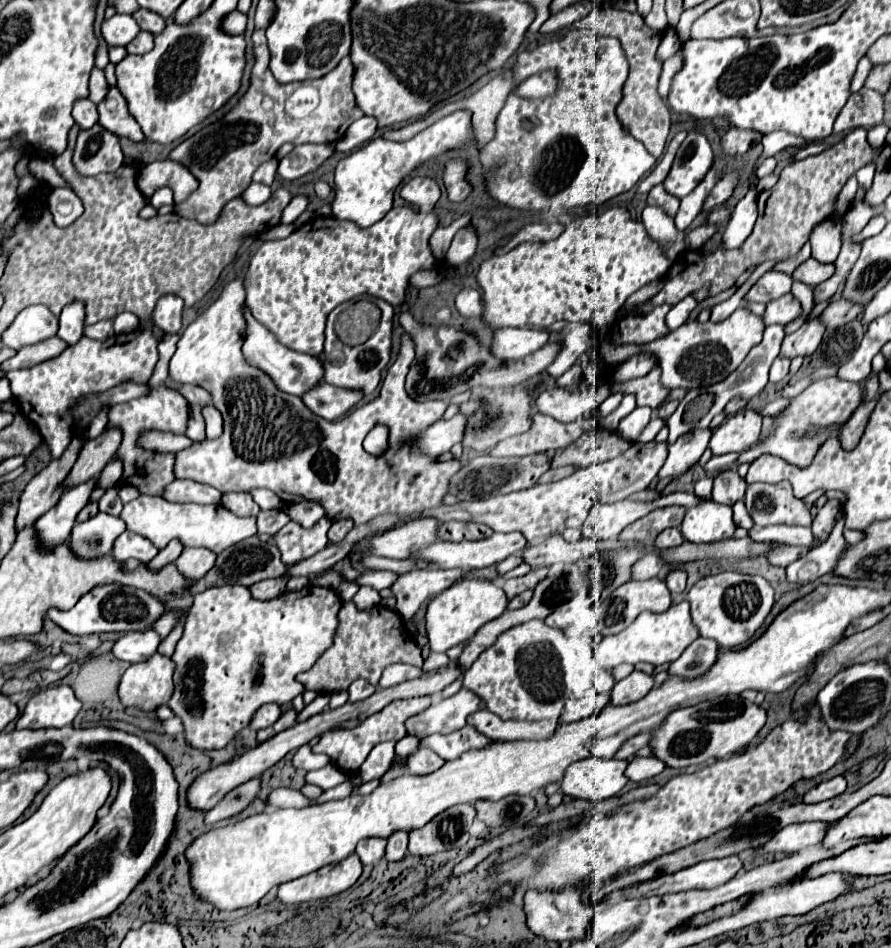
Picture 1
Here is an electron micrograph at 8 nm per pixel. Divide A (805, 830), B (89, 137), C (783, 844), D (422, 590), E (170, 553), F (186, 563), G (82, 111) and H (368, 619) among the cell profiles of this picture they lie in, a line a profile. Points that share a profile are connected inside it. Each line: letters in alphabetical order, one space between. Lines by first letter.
A C
B
D
E
F
G
H

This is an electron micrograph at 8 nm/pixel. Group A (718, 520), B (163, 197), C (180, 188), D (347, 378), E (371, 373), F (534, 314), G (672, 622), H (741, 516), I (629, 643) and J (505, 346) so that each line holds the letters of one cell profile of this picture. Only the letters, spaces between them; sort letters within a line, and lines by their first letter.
A
B
C
D E
F
G I
H
J

